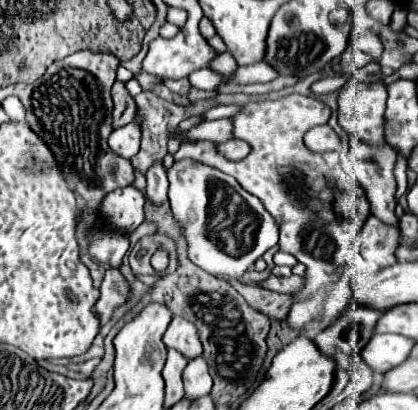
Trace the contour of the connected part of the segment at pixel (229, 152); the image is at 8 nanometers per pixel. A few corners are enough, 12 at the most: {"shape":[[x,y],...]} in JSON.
{"shape":[[242,140],[220,144],[220,152],[230,160],[244,158],[250,146]]}

